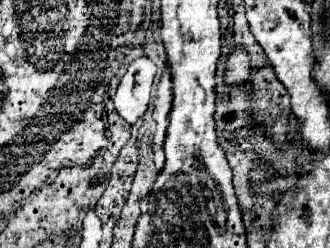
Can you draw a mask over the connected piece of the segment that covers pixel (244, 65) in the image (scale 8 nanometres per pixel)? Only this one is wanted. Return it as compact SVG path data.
M236 47L226 63L226 85L246 83L250 79L250 59L244 49Z

